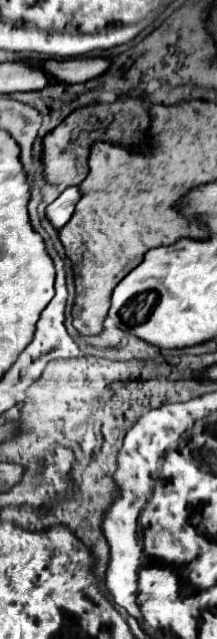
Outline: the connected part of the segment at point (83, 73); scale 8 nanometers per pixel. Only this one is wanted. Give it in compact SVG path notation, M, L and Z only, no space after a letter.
M86 57L86 59L66 59L66 61L50 59L50 61L36 63L36 65L42 65L44 69L48 69L48 73L52 73L58 81L84 83L106 73L112 61L106 57Z

